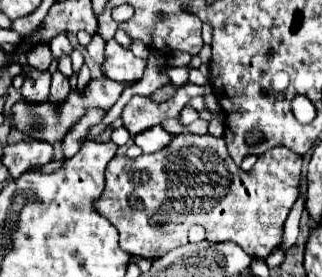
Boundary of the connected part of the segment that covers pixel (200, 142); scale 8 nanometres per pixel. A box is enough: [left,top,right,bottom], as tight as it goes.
[96,133,302,259]

